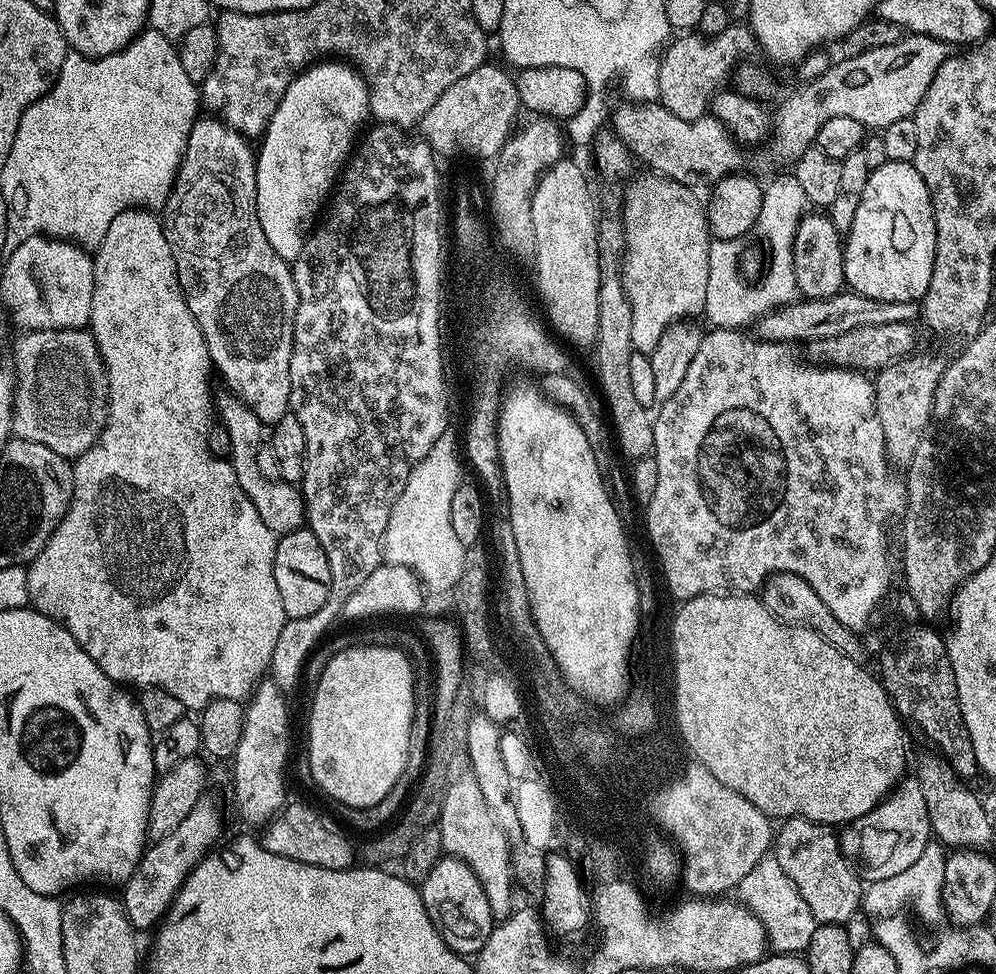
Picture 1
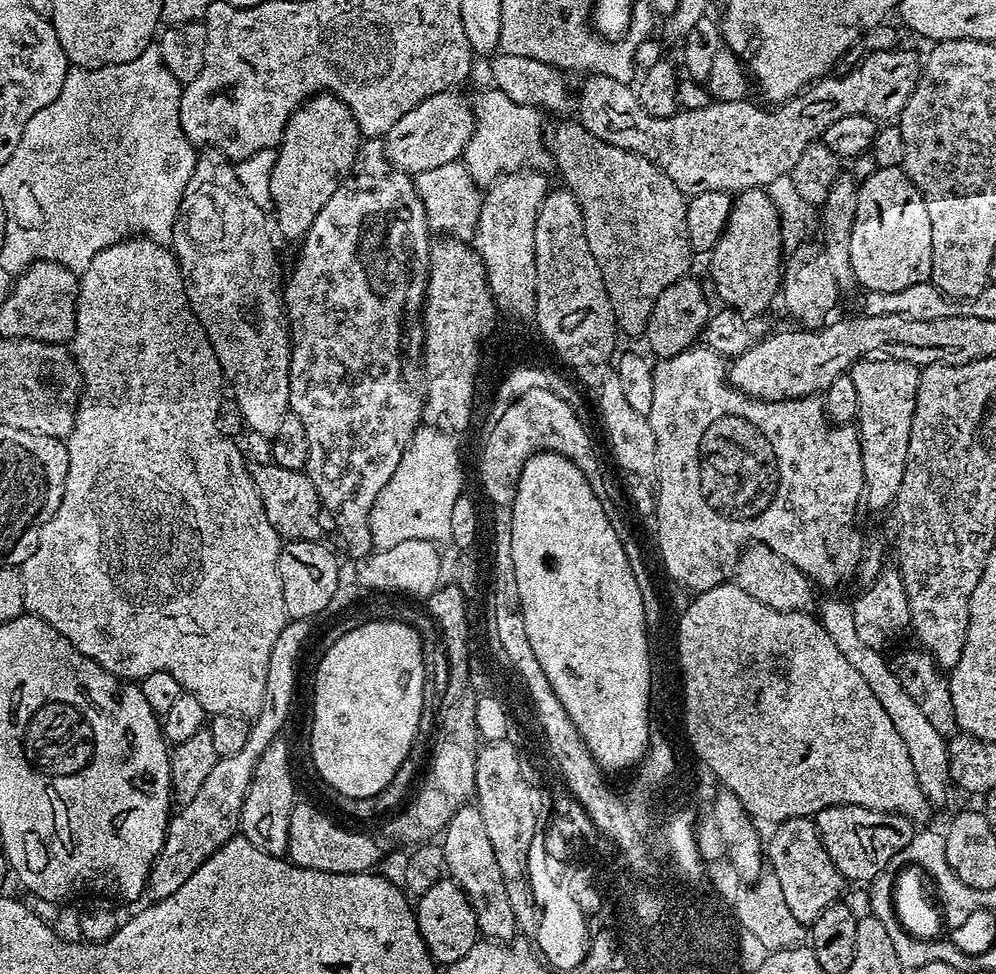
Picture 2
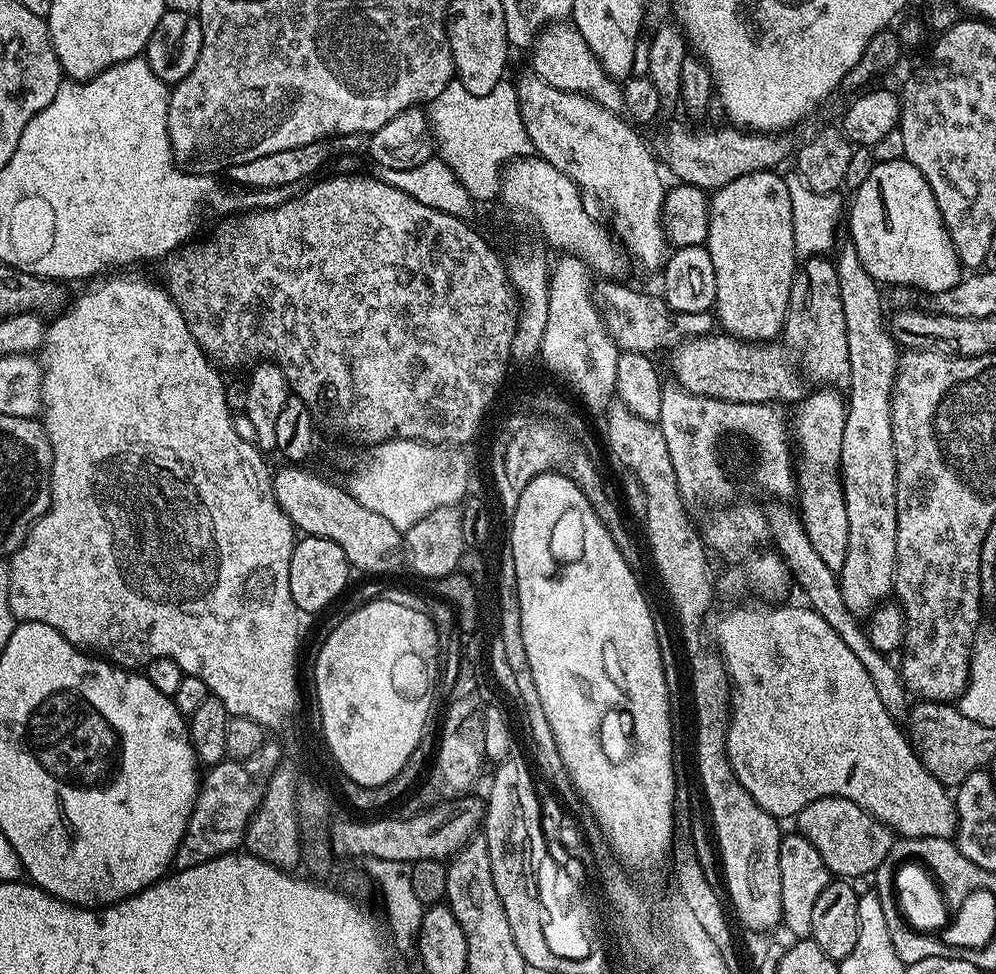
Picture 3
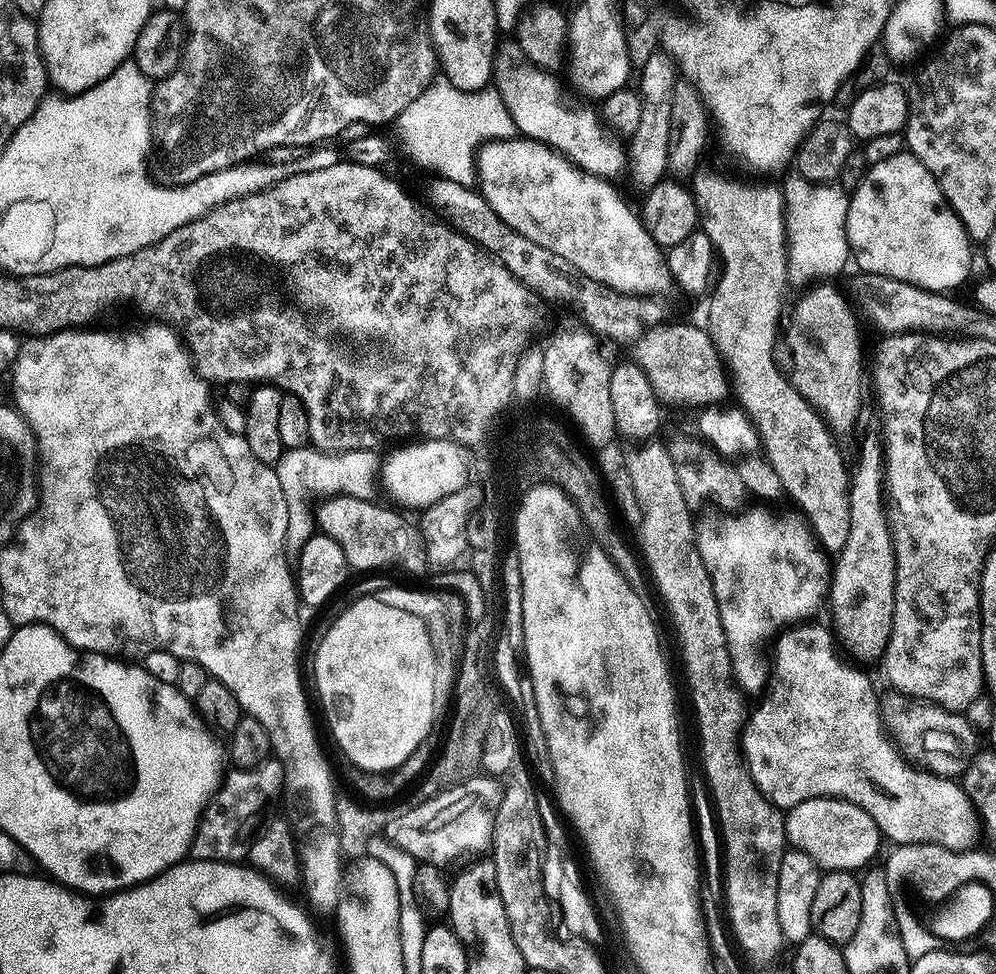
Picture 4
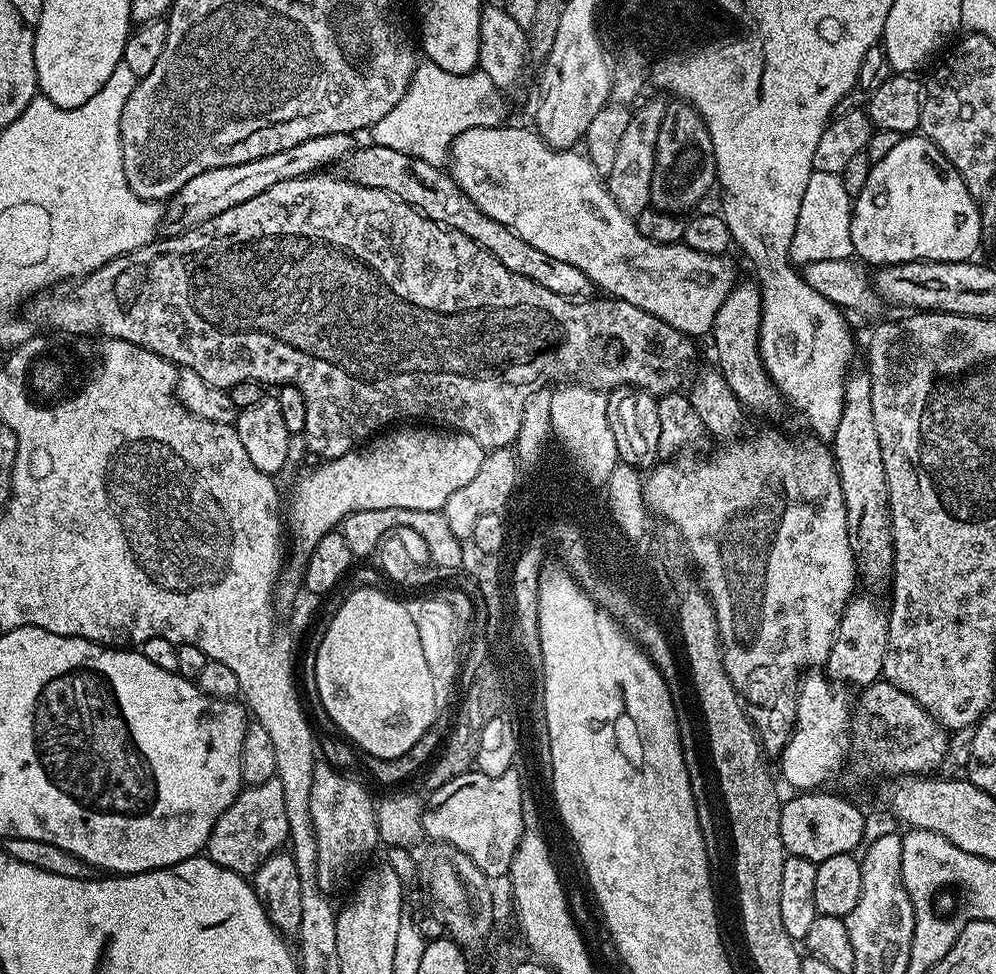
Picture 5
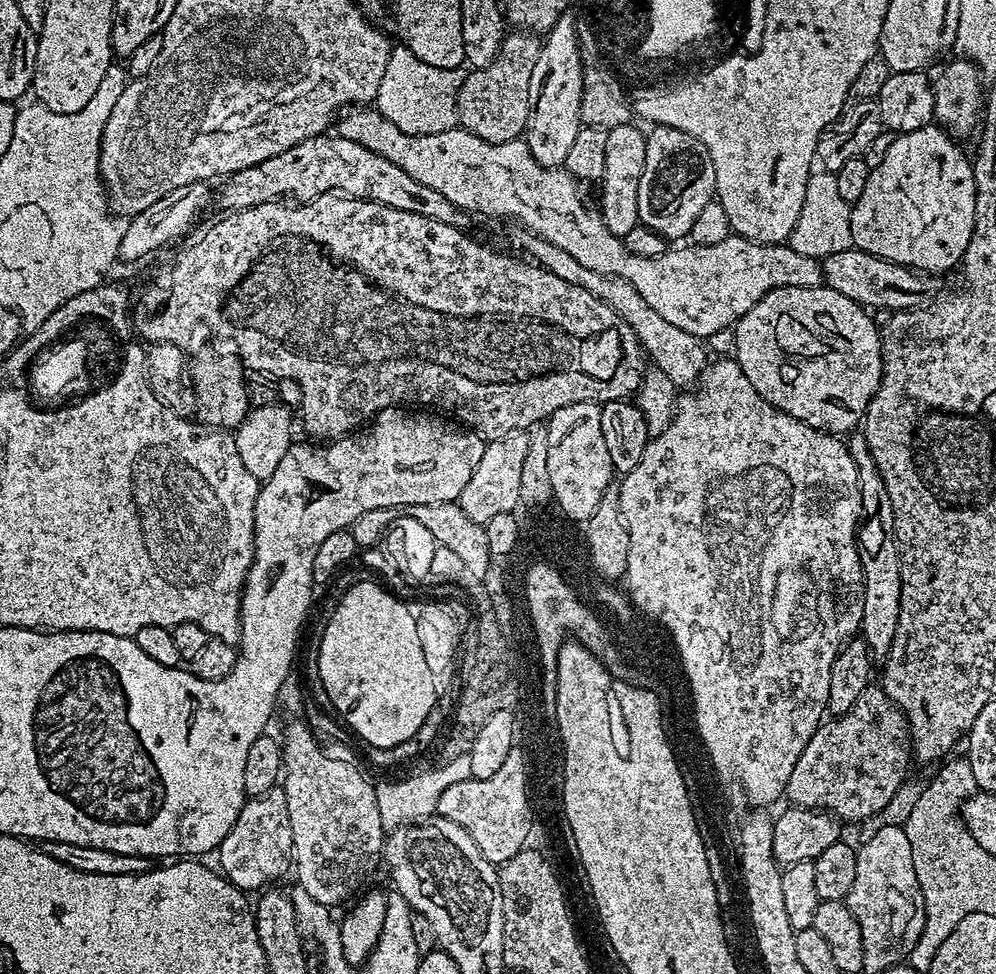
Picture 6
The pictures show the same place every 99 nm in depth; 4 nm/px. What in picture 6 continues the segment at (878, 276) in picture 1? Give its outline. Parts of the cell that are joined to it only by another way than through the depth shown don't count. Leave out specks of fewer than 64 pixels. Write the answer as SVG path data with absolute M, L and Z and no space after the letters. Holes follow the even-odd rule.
M935 123L927 124L918 130L899 133L893 139L890 150L886 150L886 158L882 158L882 162L878 162L878 166L872 169L870 178L866 182L866 190L862 190L862 198L858 198L858 202L852 205L850 234L855 247L861 248L866 254L874 254L883 260L889 260L907 268L914 268L917 272L925 274L948 272L951 268L953 271L959 265L962 254L966 250L966 242L970 242L970 230L974 230L974 170L969 153L964 153L955 143L959 144L949 133Z

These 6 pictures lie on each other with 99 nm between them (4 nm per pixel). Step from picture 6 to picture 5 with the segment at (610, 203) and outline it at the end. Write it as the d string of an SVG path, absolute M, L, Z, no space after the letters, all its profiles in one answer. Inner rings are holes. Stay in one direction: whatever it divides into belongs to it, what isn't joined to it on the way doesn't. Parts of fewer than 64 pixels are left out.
M652 100L649 104L643 104L641 103L632 112L630 126L626 126L626 134L622 134L622 142L618 144L618 155L614 158L614 166L606 177L608 192L614 198L614 202L626 215L633 218L648 209L652 202L650 186L654 178L658 130L662 126L666 111L665 101Z

